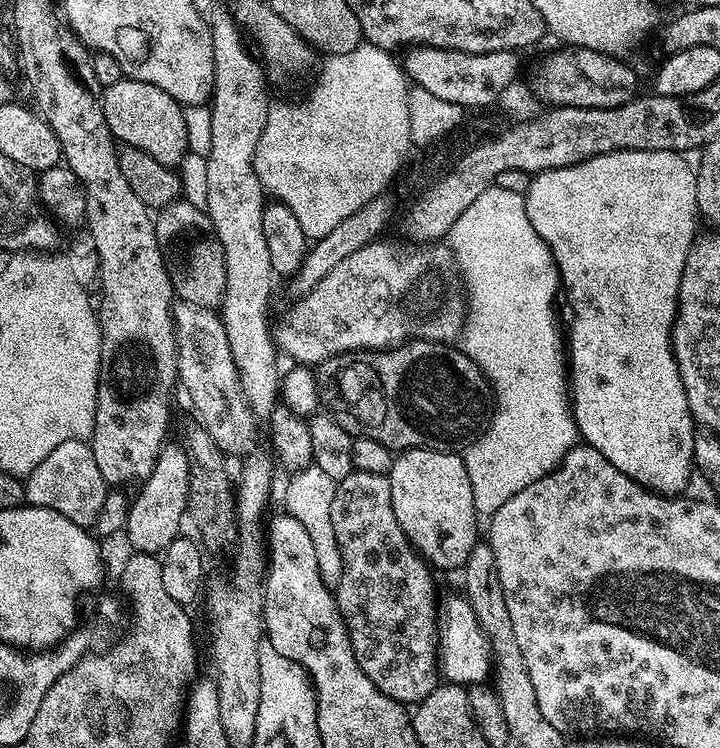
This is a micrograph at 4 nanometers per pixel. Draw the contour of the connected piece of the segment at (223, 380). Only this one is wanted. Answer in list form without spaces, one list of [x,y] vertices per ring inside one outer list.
[[[183,302],[173,307],[172,319],[176,321],[179,387],[188,391],[188,400],[200,415],[199,423],[207,429],[221,451],[229,457],[247,457],[251,453],[248,451],[256,444],[258,417],[240,394],[240,379],[236,363],[232,360],[230,338],[226,338],[223,319],[215,311]]]

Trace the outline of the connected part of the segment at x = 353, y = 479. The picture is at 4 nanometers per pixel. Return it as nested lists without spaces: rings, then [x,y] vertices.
[[[354,470],[346,478],[339,480],[331,509],[331,521],[334,524],[335,537],[344,563],[341,580],[334,587],[334,595],[340,617],[344,620],[348,637],[352,643],[354,658],[358,662],[358,666],[362,666],[362,674],[366,674],[366,678],[370,678],[370,682],[374,682],[374,686],[379,692],[403,704],[420,703],[438,687],[438,595],[436,596],[436,584],[432,581],[433,569],[421,559],[416,549],[406,538],[402,526],[398,526],[398,518],[394,518],[394,506],[390,498],[388,477],[382,474],[366,474]]]

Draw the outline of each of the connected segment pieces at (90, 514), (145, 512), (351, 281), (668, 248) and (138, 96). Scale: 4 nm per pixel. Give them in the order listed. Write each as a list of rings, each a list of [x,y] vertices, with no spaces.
[[[83,440],[54,446],[54,450],[50,450],[50,454],[46,454],[24,480],[24,498],[31,507],[54,510],[83,528],[95,525],[109,494],[110,486],[102,478],[98,462],[94,462],[92,445]]]
[[[165,443],[160,449],[158,458],[154,462],[154,470],[139,485],[140,493],[136,496],[136,501],[128,504],[128,521],[124,524],[123,535],[128,536],[129,549],[132,552],[145,552],[151,556],[162,554],[170,542],[174,542],[179,536],[179,522],[184,510],[187,509],[188,487],[191,482],[191,466],[188,460],[187,450],[183,443]]]
[[[373,242],[362,246],[362,250],[354,250],[326,278],[316,283],[315,288],[305,292],[299,298],[300,301],[292,308],[292,324],[284,324],[274,336],[279,351],[288,356],[293,356],[295,363],[300,366],[319,366],[323,360],[329,360],[332,356],[343,356],[350,352],[362,352],[365,350],[387,350],[396,347],[397,344],[407,344],[410,340],[433,340],[439,344],[448,344],[461,335],[464,331],[466,319],[466,296],[462,291],[462,281],[458,275],[458,269],[452,258],[452,250],[444,242],[403,242],[404,244],[380,244]]]
[[[627,148],[625,152],[602,154],[570,166],[537,172],[532,176],[528,191],[524,193],[524,205],[530,218],[530,226],[534,226],[536,233],[544,239],[552,252],[558,280],[562,285],[562,296],[568,299],[568,312],[572,315],[572,325],[566,328],[566,391],[570,397],[572,417],[579,439],[598,450],[598,454],[602,454],[602,458],[606,458],[610,466],[618,466],[622,474],[626,474],[643,488],[659,492],[662,496],[683,493],[683,488],[687,486],[688,479],[691,478],[692,472],[694,473],[694,442],[697,433],[692,412],[686,402],[686,390],[682,386],[682,378],[678,374],[678,366],[672,353],[672,324],[676,320],[676,299],[682,282],[682,270],[692,249],[692,241],[698,235],[696,174],[693,165],[688,165],[684,159],[678,152]]]
[[[125,78],[103,89],[100,101],[106,126],[113,140],[121,145],[142,150],[169,166],[179,166],[188,155],[184,108],[170,98],[166,90],[158,90],[158,86],[150,86],[150,82]]]

